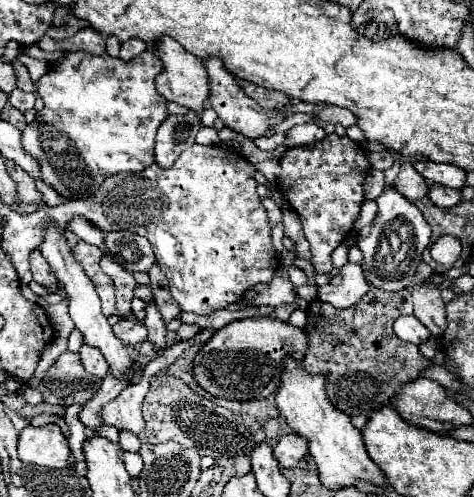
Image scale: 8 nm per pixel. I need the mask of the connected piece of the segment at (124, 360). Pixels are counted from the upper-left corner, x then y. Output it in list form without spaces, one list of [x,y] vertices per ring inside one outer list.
[[[49,222],[49,224],[43,228],[43,242],[41,242],[39,250],[41,250],[43,258],[49,262],[49,266],[53,268],[59,284],[65,288],[65,292],[67,292],[67,296],[69,296],[69,316],[71,316],[71,320],[75,322],[77,330],[83,332],[83,340],[85,340],[87,344],[91,344],[91,346],[97,346],[97,348],[103,352],[103,356],[107,358],[113,374],[125,374],[125,372],[127,372],[127,366],[131,366],[131,356],[129,356],[125,344],[113,334],[107,318],[103,316],[103,312],[101,312],[101,300],[99,300],[99,296],[97,296],[97,292],[95,292],[95,286],[93,286],[93,282],[87,278],[87,274],[83,272],[81,264],[75,260],[71,248],[69,248],[69,244],[67,244],[65,232],[59,228],[59,224]]]

